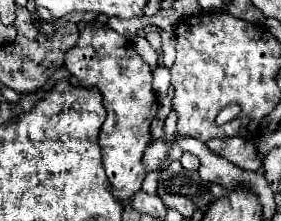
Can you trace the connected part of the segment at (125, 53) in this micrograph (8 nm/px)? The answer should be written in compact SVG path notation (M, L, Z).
M88 23L80 31L76 45L64 55L64 67L80 81L82 87L98 87L104 97L104 107L108 111L100 131L104 169L112 185L112 195L122 205L128 205L142 189L142 181L146 177L142 155L152 143L150 123L158 113L158 99L152 87L152 69L142 61L126 37L118 35L108 25L96 23Z

